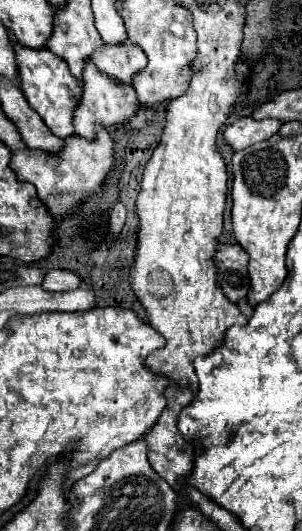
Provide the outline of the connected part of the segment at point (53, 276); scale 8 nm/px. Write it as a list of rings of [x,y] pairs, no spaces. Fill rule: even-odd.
[[[49,271],[41,283],[41,287],[45,291],[51,291],[51,293],[65,293],[65,291],[71,291],[71,289],[77,289],[81,285],[81,279],[71,273],[71,271]]]

